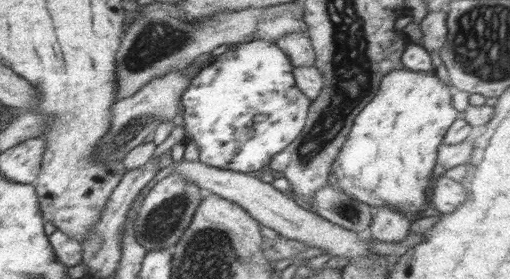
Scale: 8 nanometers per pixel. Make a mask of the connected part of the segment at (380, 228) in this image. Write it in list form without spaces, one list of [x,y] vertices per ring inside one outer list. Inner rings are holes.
[[[373,209],[373,219],[367,235],[380,241],[400,243],[409,233],[412,221],[392,209]]]

